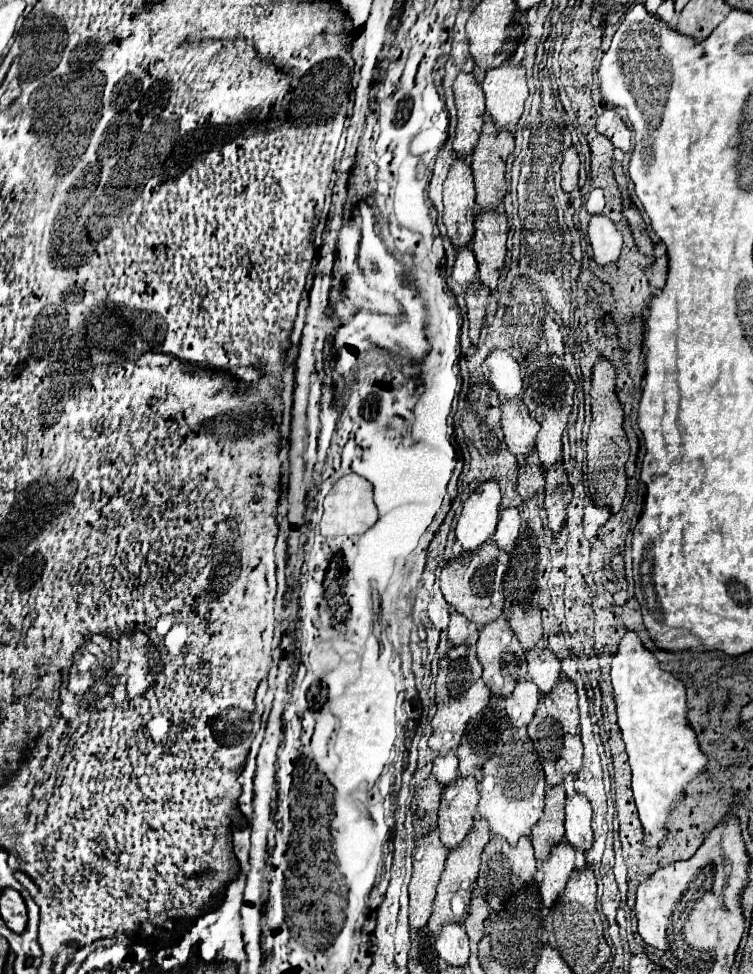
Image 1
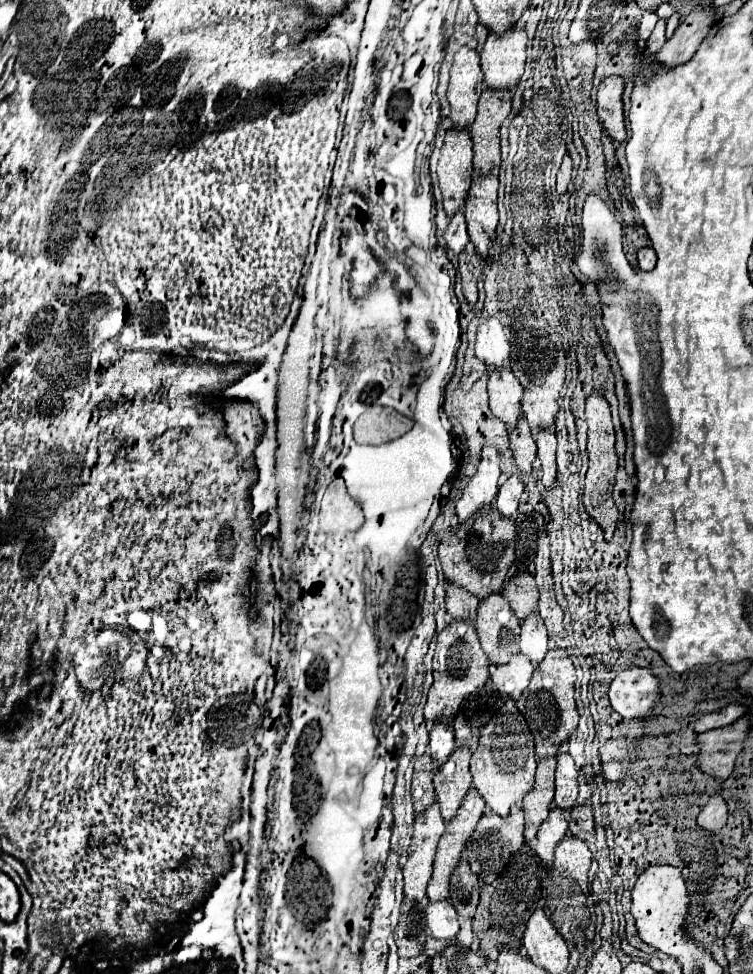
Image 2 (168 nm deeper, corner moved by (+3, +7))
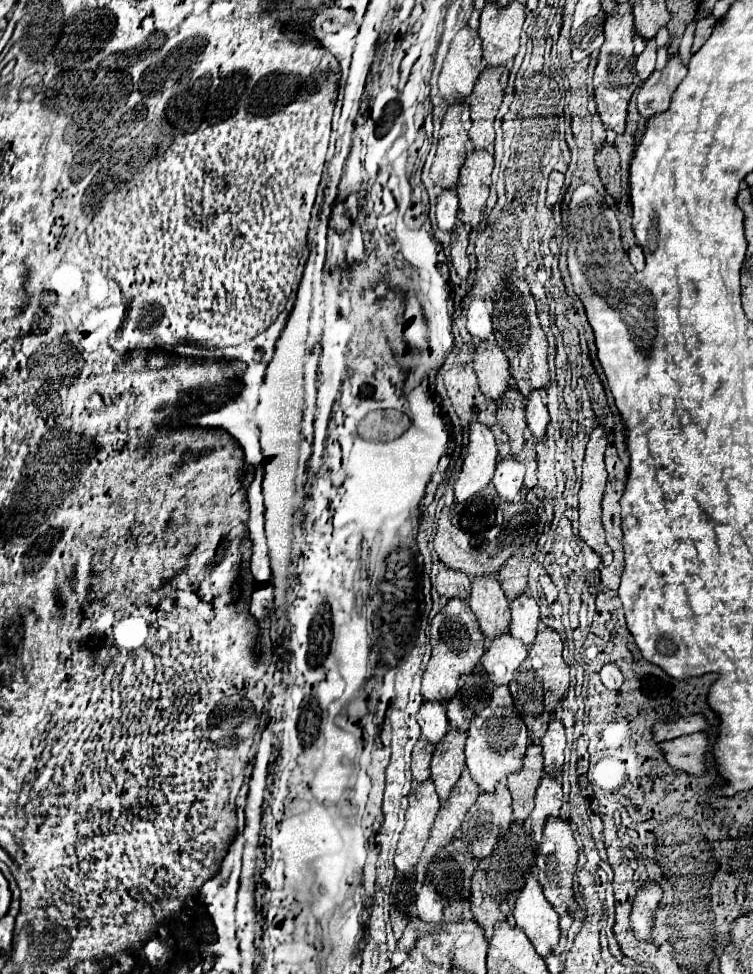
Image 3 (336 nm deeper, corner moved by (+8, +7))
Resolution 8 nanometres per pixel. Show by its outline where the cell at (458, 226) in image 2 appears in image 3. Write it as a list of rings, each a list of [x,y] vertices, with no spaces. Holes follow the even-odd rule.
[[[454,189],[442,191],[438,195],[436,221],[438,221],[438,227],[446,233],[450,233],[456,227],[456,223],[458,223],[458,197],[456,197]]]

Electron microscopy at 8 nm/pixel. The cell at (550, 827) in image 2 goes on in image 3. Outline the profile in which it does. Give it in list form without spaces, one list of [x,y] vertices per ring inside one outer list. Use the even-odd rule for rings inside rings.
[[[544,775],[536,791],[536,807],[532,811],[534,831],[540,833],[548,817],[560,813],[560,807],[562,807],[562,783],[556,777]]]

